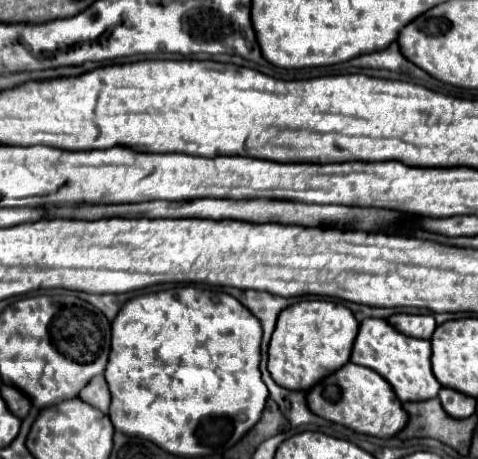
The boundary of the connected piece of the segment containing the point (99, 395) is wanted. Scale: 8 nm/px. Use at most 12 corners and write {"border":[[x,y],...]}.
{"border":[[103,376],[79,392],[79,398],[107,414],[111,396]]}

